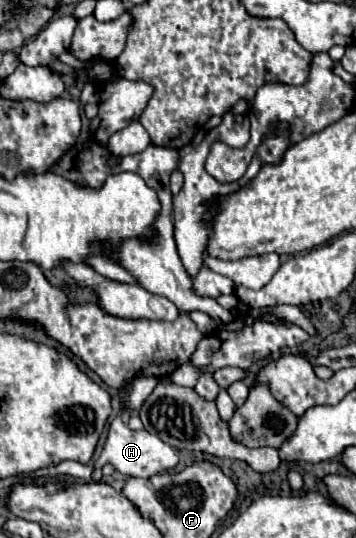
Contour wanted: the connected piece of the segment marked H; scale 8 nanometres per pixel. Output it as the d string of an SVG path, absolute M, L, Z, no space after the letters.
M116 416L108 428L108 440L104 444L100 458L94 462L94 468L102 468L104 464L112 464L124 476L150 478L154 474L174 468L178 464L178 454L172 446L162 442L158 436L146 430L130 430L124 422L120 422L120 416Z

